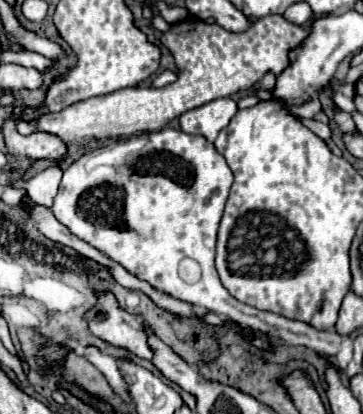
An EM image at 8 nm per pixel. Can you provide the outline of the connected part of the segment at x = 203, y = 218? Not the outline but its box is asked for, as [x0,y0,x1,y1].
[50,127,340,355]

